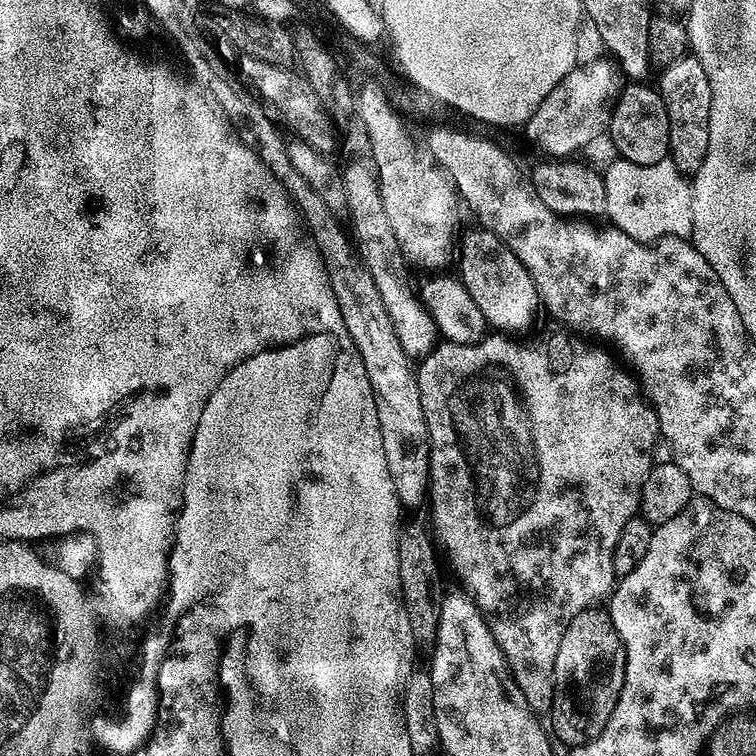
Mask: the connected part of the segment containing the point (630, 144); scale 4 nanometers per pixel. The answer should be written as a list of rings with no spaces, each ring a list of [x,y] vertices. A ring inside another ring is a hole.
[[[628,82],[621,87],[612,105],[606,129],[607,139],[612,139],[616,147],[615,155],[638,166],[650,166],[654,162],[669,159],[670,126],[666,118],[666,106],[659,91],[655,87],[647,88],[646,85],[644,82]]]

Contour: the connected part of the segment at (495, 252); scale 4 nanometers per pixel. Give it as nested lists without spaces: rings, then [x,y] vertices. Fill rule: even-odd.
[[[472,226],[461,240],[459,237],[458,252],[459,248],[458,279],[466,286],[470,298],[474,298],[478,310],[482,310],[485,321],[498,330],[512,330],[508,328],[530,323],[538,309],[538,297],[532,275],[522,261],[494,233],[479,226]]]

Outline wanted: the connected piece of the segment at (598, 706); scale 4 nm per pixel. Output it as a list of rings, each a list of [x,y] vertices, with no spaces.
[[[599,607],[587,608],[582,614],[578,614],[578,618],[565,624],[562,643],[558,645],[558,658],[554,662],[556,696],[552,699],[550,728],[555,739],[561,740],[565,746],[575,746],[598,738],[598,734],[602,734],[602,730],[618,702],[625,670],[624,643],[622,638],[618,638],[618,630],[614,630],[614,622],[608,616],[607,611],[601,610]]]

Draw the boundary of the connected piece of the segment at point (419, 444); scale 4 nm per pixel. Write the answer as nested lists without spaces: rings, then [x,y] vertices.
[[[325,246],[320,248],[320,257],[326,266],[326,274],[330,278],[330,286],[338,302],[338,310],[342,310],[342,322],[346,322],[346,330],[354,346],[358,346],[358,354],[362,354],[362,366],[366,366],[366,378],[370,378],[370,386],[374,390],[378,406],[376,426],[382,430],[382,450],[386,450],[386,466],[390,470],[393,493],[407,509],[416,508],[423,500],[425,503],[430,486],[428,427],[422,414],[422,398],[416,381],[417,369],[413,361],[403,352],[388,312],[383,306],[382,296],[357,253],[351,247],[348,249],[344,246],[339,250],[333,250]]]

